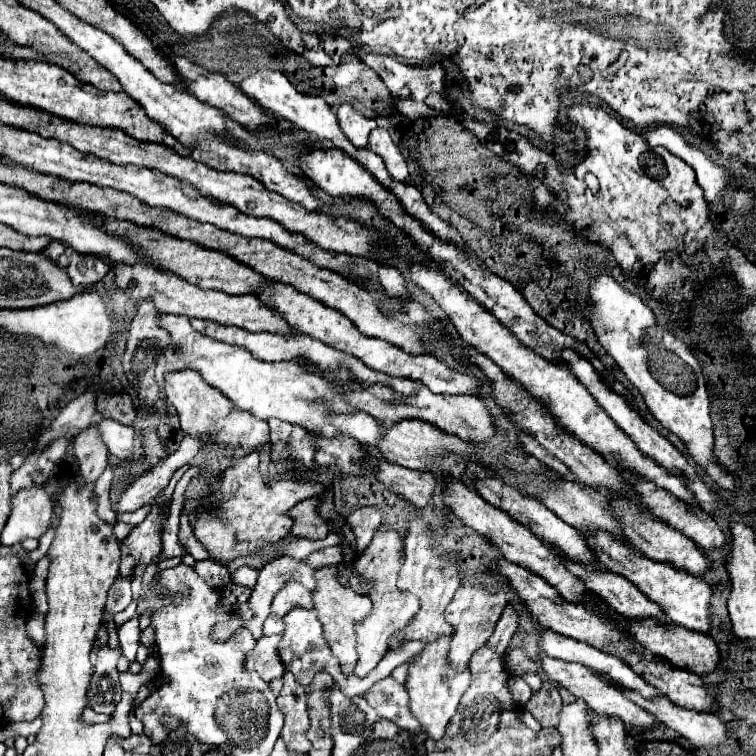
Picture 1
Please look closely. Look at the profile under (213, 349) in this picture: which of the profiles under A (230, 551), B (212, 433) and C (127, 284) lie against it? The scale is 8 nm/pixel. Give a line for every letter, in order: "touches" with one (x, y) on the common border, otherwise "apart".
A: touches (293, 424)
B: touches (216, 388)
C: touches (176, 315)

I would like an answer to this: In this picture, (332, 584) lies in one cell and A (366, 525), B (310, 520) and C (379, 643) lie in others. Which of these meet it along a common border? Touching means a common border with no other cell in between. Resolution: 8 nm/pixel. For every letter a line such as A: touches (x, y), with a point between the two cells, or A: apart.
A: apart
B: apart
C: touches (355, 632)

